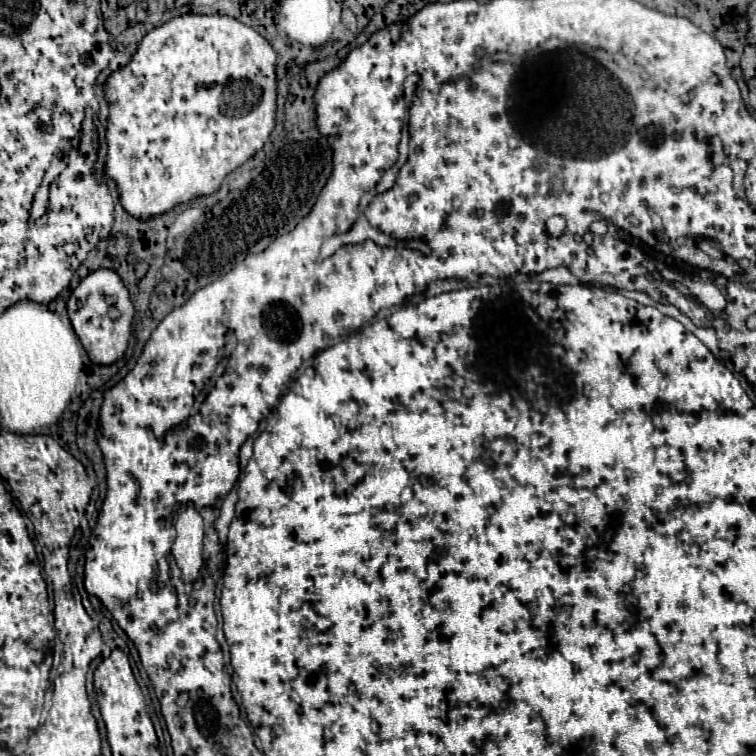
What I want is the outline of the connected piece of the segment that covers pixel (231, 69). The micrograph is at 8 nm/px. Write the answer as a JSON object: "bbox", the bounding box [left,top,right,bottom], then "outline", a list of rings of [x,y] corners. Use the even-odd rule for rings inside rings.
{"bbox":[104,14,278,220],"outline":[[[182,14],[182,16],[168,20],[166,24],[158,26],[158,28],[152,28],[150,32],[146,32],[142,36],[138,50],[134,52],[130,62],[124,68],[112,72],[104,82],[104,92],[106,92],[108,108],[110,108],[108,126],[106,126],[108,152],[106,152],[106,162],[104,162],[104,174],[116,182],[118,194],[120,194],[120,204],[130,216],[134,216],[138,220],[148,220],[148,218],[166,214],[168,210],[176,208],[178,204],[186,204],[198,196],[214,194],[216,190],[220,190],[222,180],[230,172],[234,172],[248,158],[252,158],[258,150],[262,150],[264,142],[268,140],[270,132],[276,126],[276,58],[278,56],[266,38],[262,38],[256,30],[252,30],[250,26],[246,26],[240,20],[230,18],[230,16]]]}

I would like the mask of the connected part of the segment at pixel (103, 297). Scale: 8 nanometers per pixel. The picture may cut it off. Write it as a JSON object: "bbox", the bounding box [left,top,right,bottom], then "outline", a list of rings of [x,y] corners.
{"bbox":[68,268,134,366],"outline":[[[100,268],[96,272],[88,274],[78,284],[78,288],[72,292],[72,296],[68,300],[68,316],[70,316],[70,322],[72,322],[78,338],[82,340],[82,344],[88,352],[88,358],[94,364],[108,366],[124,356],[128,338],[130,338],[134,306],[130,302],[124,282],[120,280],[120,276],[114,270]]]}

